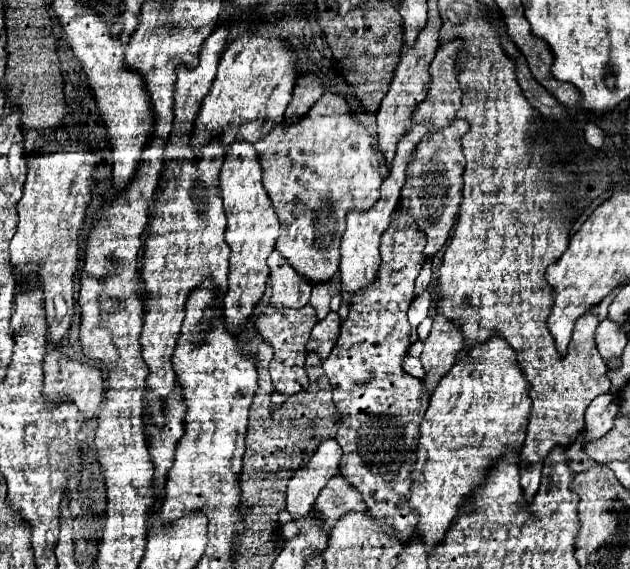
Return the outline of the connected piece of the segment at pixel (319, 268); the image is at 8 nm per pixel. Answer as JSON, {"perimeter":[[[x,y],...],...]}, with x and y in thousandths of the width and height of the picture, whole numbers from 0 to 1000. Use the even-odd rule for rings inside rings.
{"perimeter":[[[513,165],[506,172],[506,179],[487,197],[487,204],[468,211],[468,214],[449,214],[443,221],[437,221],[437,228],[430,228],[421,243],[414,243],[411,250],[405,250],[405,264],[411,271],[411,281],[414,281],[414,295],[417,295],[417,327],[421,327],[421,337],[433,359],[433,369],[443,383],[443,394],[446,394],[446,415],[440,422],[440,432],[437,439],[465,467],[465,475],[471,482],[478,482],[481,489],[487,489],[494,499],[516,499],[529,489],[529,482],[538,475],[538,425],[541,425],[541,415],[548,408],[548,380],[554,369],[586,369],[598,351],[602,351],[602,327],[605,327],[605,285],[608,285],[608,274],[602,274],[602,267],[589,257],[589,239],[586,232],[570,218],[567,204],[554,197],[554,186],[551,179],[541,172],[541,169],[532,169],[532,165]]]}

